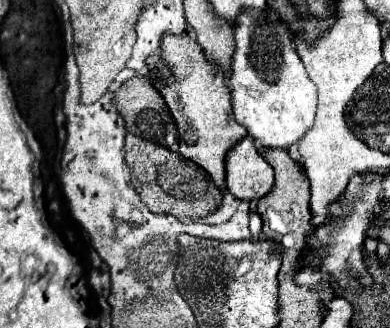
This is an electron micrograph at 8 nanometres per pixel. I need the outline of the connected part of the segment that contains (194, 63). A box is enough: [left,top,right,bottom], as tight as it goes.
[146,35,246,191]

